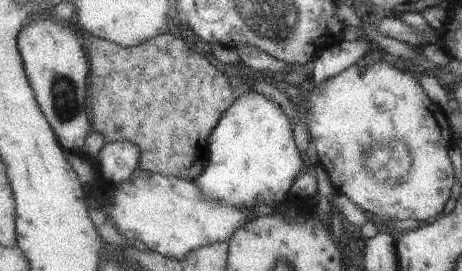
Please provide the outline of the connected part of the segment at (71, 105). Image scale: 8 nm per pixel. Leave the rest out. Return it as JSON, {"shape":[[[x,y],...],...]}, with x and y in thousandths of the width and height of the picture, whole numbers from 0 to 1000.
{"shape":[[[126,70],[82,74],[54,96],[41,162],[56,262],[80,347],[82,380],[126,502],[132,539],[173,572],[203,472],[190,421],[190,280],[195,236],[177,148],[156,103],[130,96]]]}

